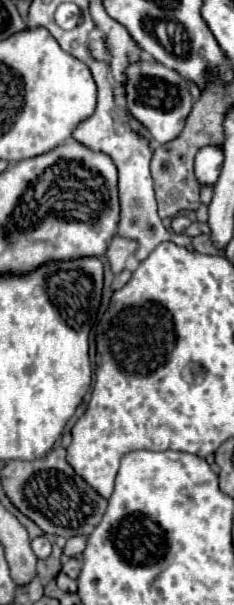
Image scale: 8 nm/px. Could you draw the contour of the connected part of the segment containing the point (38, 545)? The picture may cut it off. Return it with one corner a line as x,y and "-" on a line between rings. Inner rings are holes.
39,536
31,542
31,548
37,558
47,558
51,554
51,540
47,536

